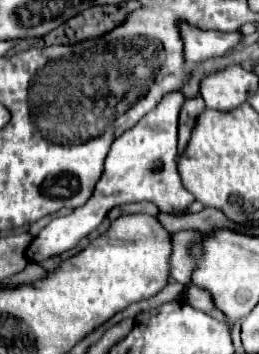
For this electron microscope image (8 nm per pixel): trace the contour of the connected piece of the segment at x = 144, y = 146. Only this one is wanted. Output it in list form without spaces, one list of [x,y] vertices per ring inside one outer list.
[[[182,92],[168,93],[161,98],[155,110],[151,110],[147,116],[143,116],[143,120],[139,120],[139,124],[135,124],[131,130],[121,134],[113,142],[105,158],[103,174],[87,204],[75,208],[71,214],[63,218],[51,220],[41,230],[41,234],[35,240],[31,240],[25,252],[27,258],[31,258],[33,252],[35,260],[45,260],[73,248],[83,236],[87,236],[91,230],[95,230],[101,224],[107,210],[119,204],[147,200],[153,202],[163,214],[183,216],[185,210],[195,202],[195,198],[183,188],[181,178],[177,174],[177,118],[183,102],[185,102],[185,95]]]

